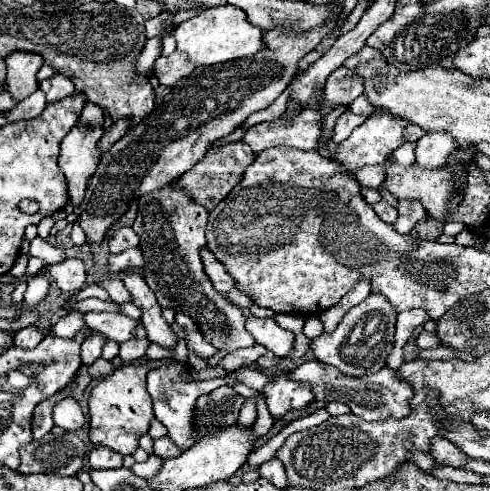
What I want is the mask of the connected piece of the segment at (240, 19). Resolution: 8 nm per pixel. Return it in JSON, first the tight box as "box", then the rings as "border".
{"box":[172,5,264,65],"border":[[[232,5],[210,7],[172,29],[172,35],[176,37],[178,43],[178,51],[184,51],[190,61],[196,61],[196,65],[214,65],[254,55],[264,45],[262,33],[264,33],[262,29],[248,23],[242,9],[236,9]]]}

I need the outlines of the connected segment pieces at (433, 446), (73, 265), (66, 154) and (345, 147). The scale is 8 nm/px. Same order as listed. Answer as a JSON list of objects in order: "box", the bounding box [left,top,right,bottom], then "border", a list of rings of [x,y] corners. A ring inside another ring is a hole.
[{"box":[430,437,464,467],"border":[[[434,437],[430,441],[430,455],[434,457],[434,461],[438,465],[464,467],[464,465],[460,465],[460,461],[464,461],[464,453],[460,453],[460,449],[444,437]]]},{"box":[50,259,86,291],"border":[[[66,259],[64,263],[50,265],[50,275],[62,291],[78,291],[86,283],[86,269],[80,259]]]},{"box":[58,103,104,207],"border":[[[86,103],[86,107],[80,113],[78,123],[70,129],[70,133],[60,143],[58,165],[60,165],[60,171],[64,173],[64,177],[68,181],[68,193],[70,193],[74,207],[78,207],[80,201],[84,199],[88,179],[94,175],[94,171],[102,159],[102,153],[98,149],[98,141],[102,135],[104,135],[104,111],[94,103]]]},{"box":[328,115,408,173],"border":[[[372,115],[368,117],[360,127],[356,127],[350,137],[346,141],[342,141],[334,153],[330,153],[328,157],[332,161],[336,161],[344,173],[352,173],[364,165],[380,165],[386,161],[386,157],[392,155],[392,151],[396,147],[402,145],[402,133],[404,127],[408,125],[408,121],[400,119],[400,117],[392,117],[392,115]]]}]

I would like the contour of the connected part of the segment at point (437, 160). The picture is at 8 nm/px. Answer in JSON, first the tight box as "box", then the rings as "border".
{"box":[416,133,456,169],"border":[[[426,133],[416,149],[416,165],[420,165],[422,169],[440,169],[444,165],[444,157],[456,147],[456,141],[452,141],[452,137],[448,137],[446,133]]]}

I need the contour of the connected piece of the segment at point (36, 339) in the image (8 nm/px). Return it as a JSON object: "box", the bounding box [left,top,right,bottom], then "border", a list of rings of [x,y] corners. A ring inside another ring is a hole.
{"box":[14,325,46,349],"border":[[[32,325],[32,327],[26,327],[26,329],[18,331],[18,333],[16,333],[14,343],[16,343],[16,347],[32,349],[32,347],[36,347],[44,337],[46,337],[46,333],[44,333],[42,329],[38,329],[38,327],[34,327],[34,325]]]}

